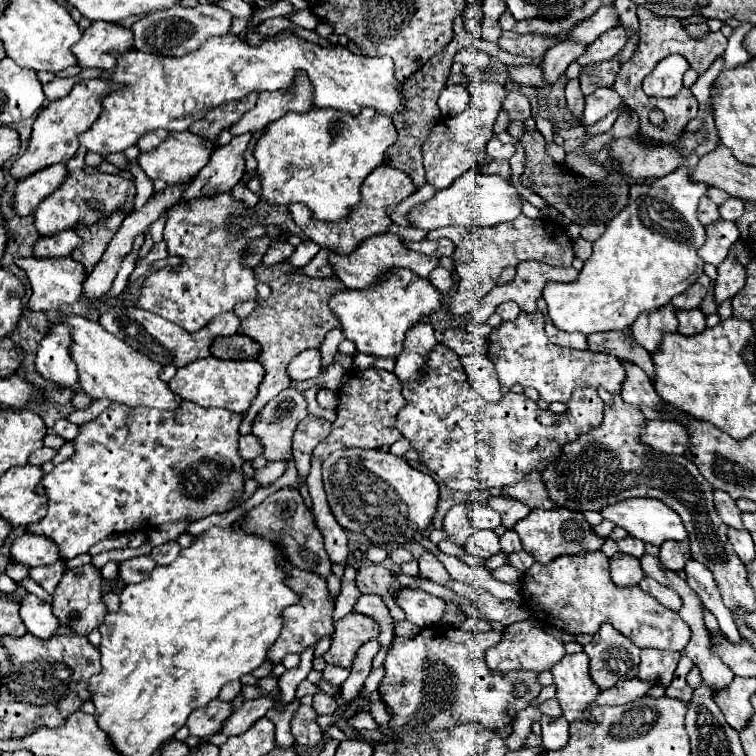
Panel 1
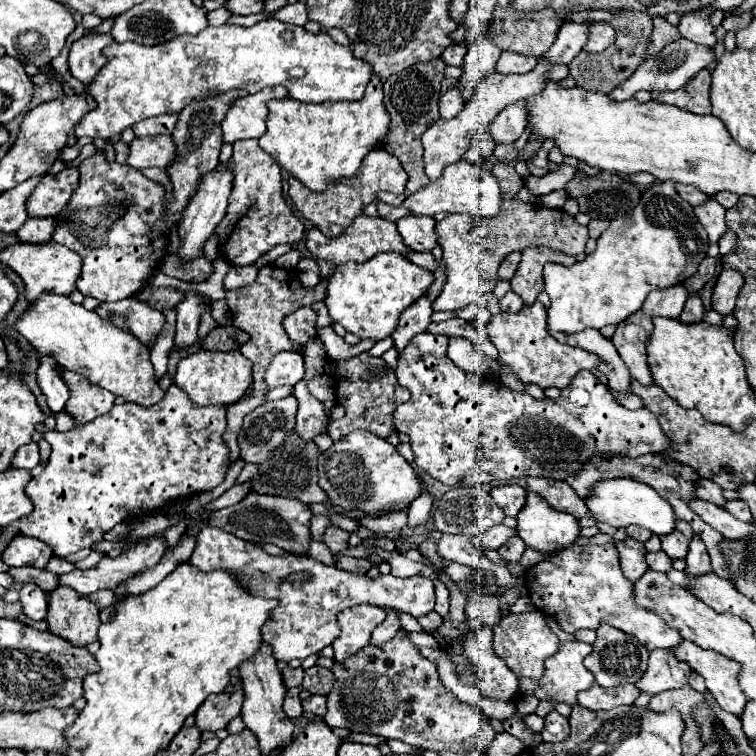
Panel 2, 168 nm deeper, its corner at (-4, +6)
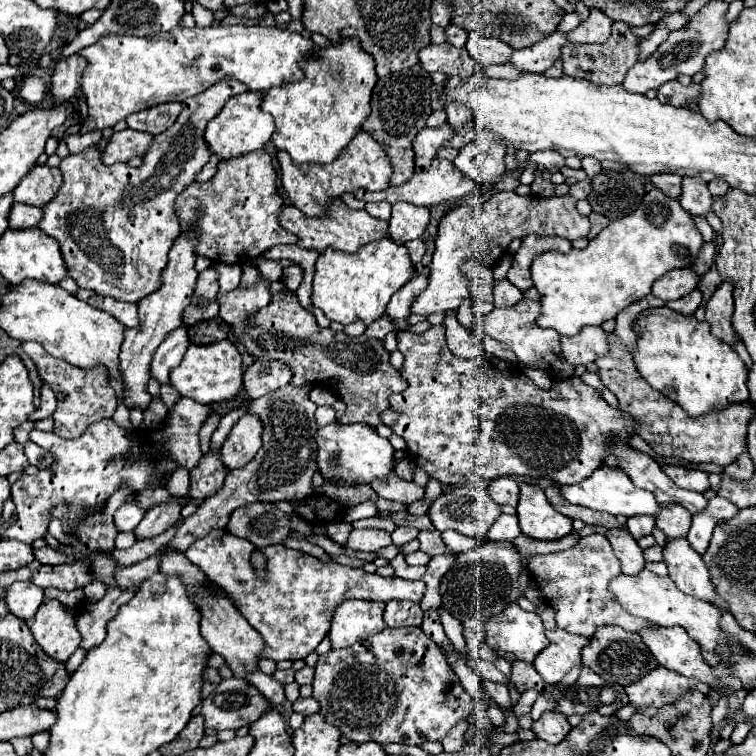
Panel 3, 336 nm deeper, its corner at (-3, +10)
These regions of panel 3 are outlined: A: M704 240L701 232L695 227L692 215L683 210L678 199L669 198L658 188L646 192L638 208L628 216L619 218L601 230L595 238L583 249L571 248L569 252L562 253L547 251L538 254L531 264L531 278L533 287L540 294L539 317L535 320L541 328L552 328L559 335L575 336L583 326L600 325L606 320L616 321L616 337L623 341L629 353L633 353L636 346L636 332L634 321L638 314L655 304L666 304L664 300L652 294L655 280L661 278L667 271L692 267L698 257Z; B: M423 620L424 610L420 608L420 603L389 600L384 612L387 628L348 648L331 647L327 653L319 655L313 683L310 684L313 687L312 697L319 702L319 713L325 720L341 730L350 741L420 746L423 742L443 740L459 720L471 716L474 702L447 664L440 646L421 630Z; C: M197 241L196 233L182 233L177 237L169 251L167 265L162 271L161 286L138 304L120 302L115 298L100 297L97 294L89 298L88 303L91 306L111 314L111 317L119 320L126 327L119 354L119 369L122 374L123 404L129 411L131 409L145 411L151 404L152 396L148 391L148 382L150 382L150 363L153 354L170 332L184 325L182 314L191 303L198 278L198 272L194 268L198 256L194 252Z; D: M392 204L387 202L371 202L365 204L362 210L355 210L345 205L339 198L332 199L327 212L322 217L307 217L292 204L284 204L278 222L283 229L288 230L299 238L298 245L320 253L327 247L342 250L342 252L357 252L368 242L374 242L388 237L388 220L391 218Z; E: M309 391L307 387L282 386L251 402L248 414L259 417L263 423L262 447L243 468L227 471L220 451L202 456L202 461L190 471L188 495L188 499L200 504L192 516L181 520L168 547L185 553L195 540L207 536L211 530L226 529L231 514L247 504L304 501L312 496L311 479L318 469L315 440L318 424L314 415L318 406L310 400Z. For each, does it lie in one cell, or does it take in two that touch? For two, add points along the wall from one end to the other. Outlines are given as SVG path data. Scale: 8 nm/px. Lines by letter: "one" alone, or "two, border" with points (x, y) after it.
A: two, border (651, 293), (637, 301), (633, 301), (613, 318)
B: two, border (388, 627), (404, 626), (419, 627)
C: two, border (138, 304), (138, 324), (134, 327), (126, 328)
D: two, border (364, 208), (374, 217), (387, 221)
E: two, border (228, 471), (217, 491), (200, 501)

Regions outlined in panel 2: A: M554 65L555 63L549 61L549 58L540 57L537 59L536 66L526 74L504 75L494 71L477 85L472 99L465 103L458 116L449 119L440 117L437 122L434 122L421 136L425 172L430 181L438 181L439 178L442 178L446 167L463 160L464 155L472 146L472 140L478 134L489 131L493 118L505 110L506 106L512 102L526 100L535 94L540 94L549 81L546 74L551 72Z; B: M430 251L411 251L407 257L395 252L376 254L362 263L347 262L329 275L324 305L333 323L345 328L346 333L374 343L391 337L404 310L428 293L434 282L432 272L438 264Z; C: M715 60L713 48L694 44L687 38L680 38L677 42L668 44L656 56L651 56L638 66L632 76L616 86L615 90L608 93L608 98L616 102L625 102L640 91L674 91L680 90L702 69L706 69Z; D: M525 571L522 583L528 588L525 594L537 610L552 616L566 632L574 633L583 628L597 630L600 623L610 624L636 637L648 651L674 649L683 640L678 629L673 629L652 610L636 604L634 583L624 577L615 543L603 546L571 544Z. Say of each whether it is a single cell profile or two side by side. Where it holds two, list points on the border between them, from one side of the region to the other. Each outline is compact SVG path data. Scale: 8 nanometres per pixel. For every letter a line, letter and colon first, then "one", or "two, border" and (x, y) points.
A: one
B: two, border (407, 256), (409, 260), (431, 272)
C: one
D: one

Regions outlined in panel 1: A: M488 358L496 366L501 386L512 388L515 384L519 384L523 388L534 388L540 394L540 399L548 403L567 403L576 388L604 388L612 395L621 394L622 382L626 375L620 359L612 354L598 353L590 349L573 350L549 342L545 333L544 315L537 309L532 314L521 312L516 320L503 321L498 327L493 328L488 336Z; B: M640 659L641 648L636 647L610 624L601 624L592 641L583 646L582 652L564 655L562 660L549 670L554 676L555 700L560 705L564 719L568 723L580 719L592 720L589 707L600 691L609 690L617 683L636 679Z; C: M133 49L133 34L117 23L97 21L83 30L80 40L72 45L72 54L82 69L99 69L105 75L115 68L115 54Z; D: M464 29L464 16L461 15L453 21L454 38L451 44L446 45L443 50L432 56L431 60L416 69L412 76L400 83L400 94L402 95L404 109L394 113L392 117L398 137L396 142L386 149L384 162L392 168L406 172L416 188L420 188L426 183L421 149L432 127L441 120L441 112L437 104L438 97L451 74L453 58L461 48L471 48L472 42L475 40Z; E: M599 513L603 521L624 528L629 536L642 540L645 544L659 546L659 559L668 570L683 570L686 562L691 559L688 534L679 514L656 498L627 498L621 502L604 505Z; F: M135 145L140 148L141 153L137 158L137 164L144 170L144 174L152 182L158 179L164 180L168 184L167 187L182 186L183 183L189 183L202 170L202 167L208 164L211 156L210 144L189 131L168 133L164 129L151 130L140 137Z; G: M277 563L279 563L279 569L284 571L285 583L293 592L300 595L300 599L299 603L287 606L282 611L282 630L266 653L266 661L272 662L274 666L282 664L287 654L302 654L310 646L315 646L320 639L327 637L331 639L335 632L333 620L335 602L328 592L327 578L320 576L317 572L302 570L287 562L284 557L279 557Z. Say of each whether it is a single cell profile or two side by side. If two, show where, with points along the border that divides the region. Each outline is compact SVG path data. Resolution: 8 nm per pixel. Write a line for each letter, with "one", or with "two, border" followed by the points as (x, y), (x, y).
A: one
B: two, border (583, 651), (588, 658), (589, 676), (601, 690)
C: one
D: one
E: two, border (688, 541), (667, 539), (659, 546)
F: two, border (169, 133), (155, 147), (141, 153)
G: one

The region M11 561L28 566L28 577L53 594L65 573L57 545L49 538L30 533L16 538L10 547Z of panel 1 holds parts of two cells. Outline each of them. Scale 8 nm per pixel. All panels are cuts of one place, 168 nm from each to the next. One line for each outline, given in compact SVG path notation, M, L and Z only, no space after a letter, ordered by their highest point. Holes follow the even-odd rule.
M30 533L16 538L10 547L11 561L28 567L44 567L61 560L57 545L49 538Z
M65 559L58 560L55 564L44 567L29 567L28 577L42 586L45 592L53 594L65 573Z

